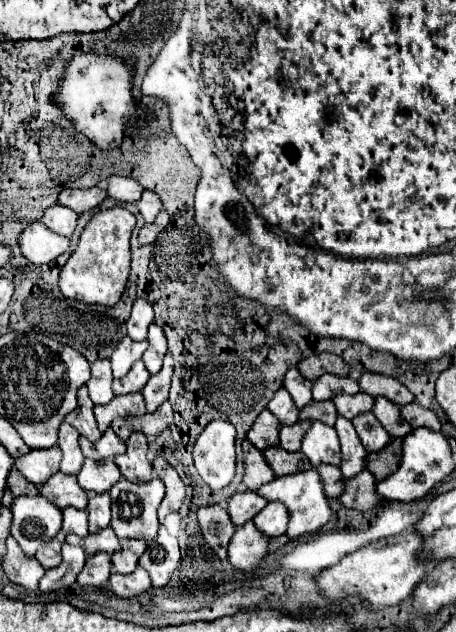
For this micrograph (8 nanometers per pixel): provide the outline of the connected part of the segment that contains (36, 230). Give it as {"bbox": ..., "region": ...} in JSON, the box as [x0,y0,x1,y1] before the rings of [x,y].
{"bbox":[18,222,70,266],"region":[[[34,222],[30,224],[18,238],[22,256],[36,266],[54,262],[68,246],[70,240],[64,236],[56,236],[54,232],[48,232],[48,228],[44,228],[44,224]]]}

